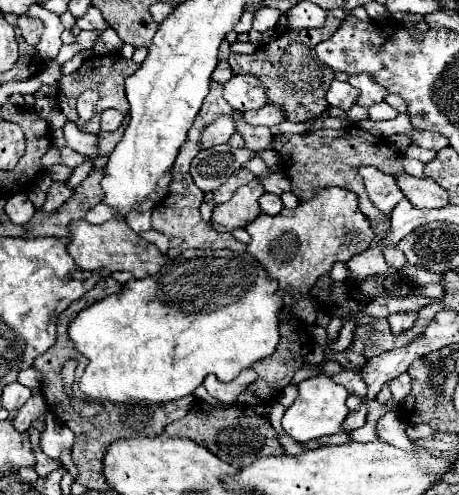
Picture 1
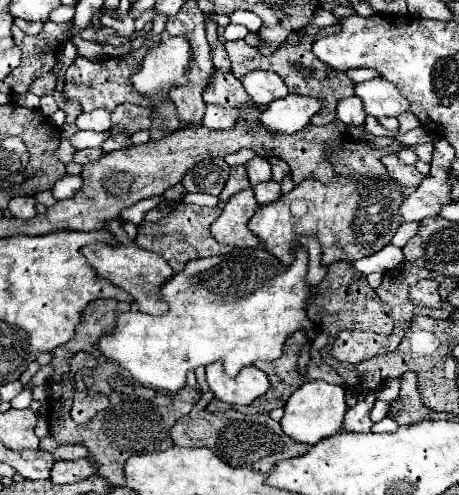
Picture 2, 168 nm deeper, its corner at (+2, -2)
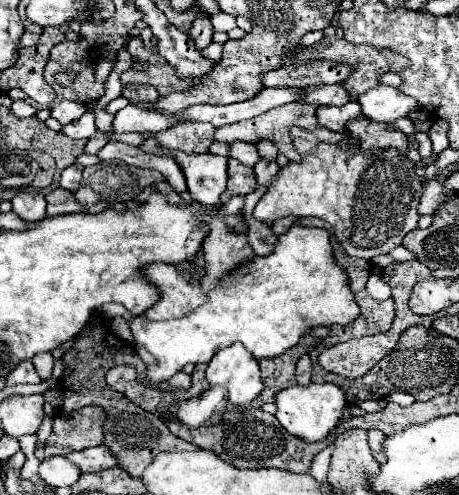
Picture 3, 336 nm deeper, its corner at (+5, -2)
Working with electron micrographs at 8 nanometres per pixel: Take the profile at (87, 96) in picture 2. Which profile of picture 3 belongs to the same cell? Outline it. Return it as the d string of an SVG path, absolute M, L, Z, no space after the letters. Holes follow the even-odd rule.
M131 38L133 42L133 56L145 60L147 64L147 70L145 72L131 72L127 70L125 72L125 84L153 84L159 94L169 94L169 92L181 92L181 90L187 90L187 86L191 84L189 78L179 78L175 74L175 68L171 68L167 64L167 60L163 60L163 56L157 56L157 54L151 54L143 48L141 44L141 38Z

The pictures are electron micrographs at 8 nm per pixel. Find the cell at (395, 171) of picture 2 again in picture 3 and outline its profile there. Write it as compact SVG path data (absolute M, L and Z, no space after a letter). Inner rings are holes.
M359 116L359 118L347 122L347 130L361 142L361 148L365 152L371 152L377 146L397 148L401 152L407 150L407 136L399 130L389 128L389 124L373 122L373 120Z

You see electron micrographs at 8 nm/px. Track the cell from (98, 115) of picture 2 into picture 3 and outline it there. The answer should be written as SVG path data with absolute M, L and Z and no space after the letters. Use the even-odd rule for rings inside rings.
M85 112L79 120L73 120L71 124L63 126L61 132L73 140L81 140L81 138L91 138L95 132L97 132L97 126L95 126L95 116L91 112Z

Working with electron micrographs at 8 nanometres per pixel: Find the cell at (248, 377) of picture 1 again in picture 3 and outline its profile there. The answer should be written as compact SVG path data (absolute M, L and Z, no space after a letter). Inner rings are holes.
M243 344L219 350L207 366L207 380L209 384L223 386L229 402L235 406L247 406L263 390L257 360Z

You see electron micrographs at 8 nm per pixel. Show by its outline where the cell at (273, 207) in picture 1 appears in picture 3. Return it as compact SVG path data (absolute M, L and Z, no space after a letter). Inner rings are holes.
M259 158L259 162L255 164L255 174L257 174L257 182L263 184L263 186L269 186L271 184L271 178L279 172L279 166L275 160L265 160L265 158Z

